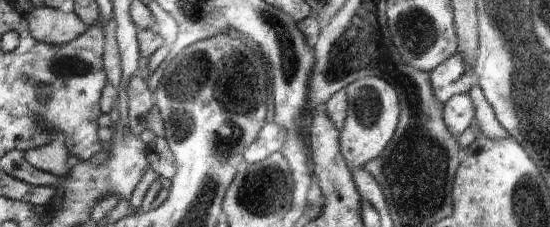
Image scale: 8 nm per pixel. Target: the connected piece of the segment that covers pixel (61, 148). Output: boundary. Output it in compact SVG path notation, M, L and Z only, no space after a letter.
M65 133L59 134L59 138L49 143L49 146L36 147L26 152L27 160L46 172L51 172L60 177L66 177L71 168L68 168L67 160L70 157L68 138Z

